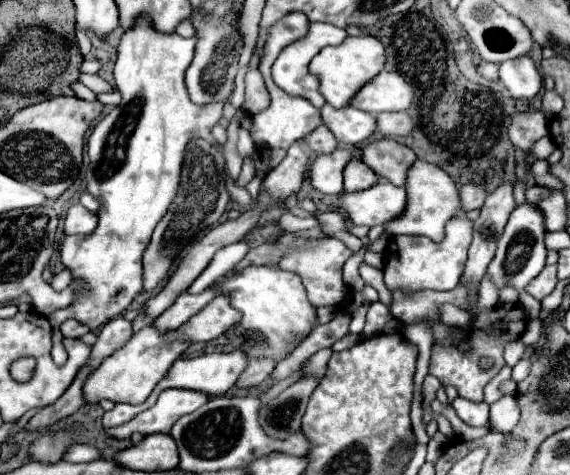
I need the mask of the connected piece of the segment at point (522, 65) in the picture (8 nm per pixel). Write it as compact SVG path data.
M520 56L500 64L500 80L510 90L512 98L534 98L542 88L542 76L530 56Z

